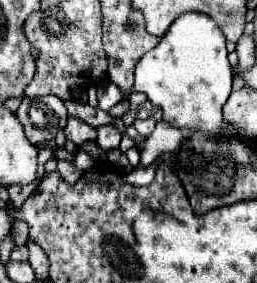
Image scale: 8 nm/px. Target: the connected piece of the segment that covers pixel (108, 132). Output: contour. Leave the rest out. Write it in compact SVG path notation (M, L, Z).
M104 125L104 127L98 127L98 139L96 143L104 149L104 151L110 151L110 149L118 149L122 141L122 133L112 127L112 125Z

